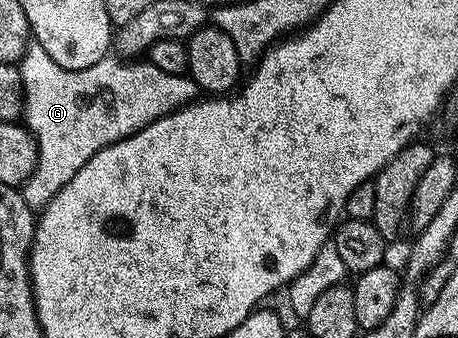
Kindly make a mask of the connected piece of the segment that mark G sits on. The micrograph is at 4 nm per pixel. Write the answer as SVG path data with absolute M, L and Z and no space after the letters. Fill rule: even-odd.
M32 43L22 60L18 61L19 73L23 79L25 124L35 137L35 144L39 148L37 166L21 188L25 202L34 210L46 208L59 191L74 178L77 170L81 170L81 166L85 166L89 158L93 158L93 154L108 148L118 140L132 136L175 109L192 103L200 95L201 89L190 75L165 74L165 70L157 70L157 66L149 62L138 64L139 60L135 58L119 59L121 60L114 60L114 55L109 54L104 60L85 70L65 70L65 66L59 66L43 47Z

